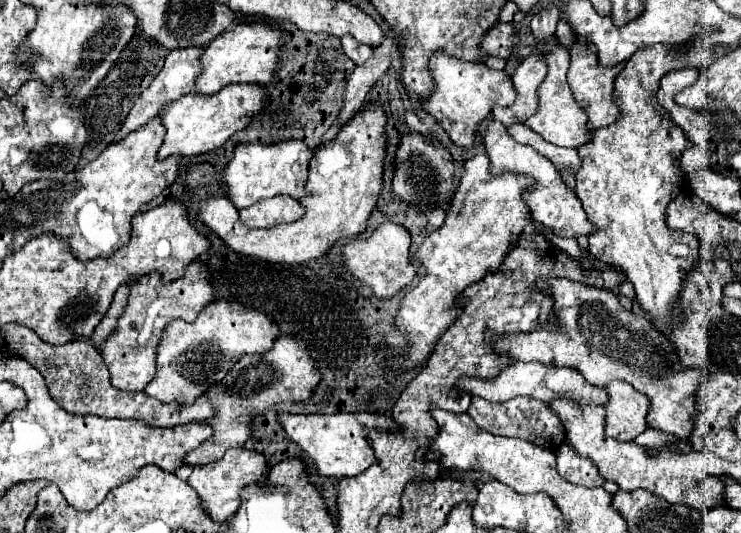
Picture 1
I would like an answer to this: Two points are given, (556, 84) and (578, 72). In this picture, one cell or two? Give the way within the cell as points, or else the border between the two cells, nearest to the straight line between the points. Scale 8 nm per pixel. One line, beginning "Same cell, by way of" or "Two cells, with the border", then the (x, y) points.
Two cells, with the border (569, 50), (570, 63), (567, 81), (576, 102), (588, 114), (589, 127), (594, 130)

